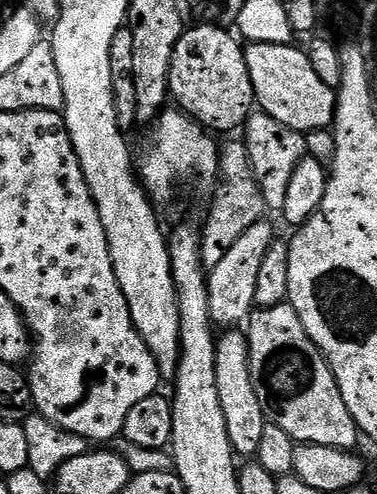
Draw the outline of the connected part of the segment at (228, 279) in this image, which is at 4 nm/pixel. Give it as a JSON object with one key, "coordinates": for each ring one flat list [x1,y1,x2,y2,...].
{"coordinates":[[262,218,253,223,253,226,249,226,237,238,237,242,229,247,225,258,209,270,207,289,209,290,211,322,220,329,227,330,232,326,242,325,256,307,257,277,261,271,261,262,265,262,265,254,269,254,269,246,277,239,277,232,268,220]]}

